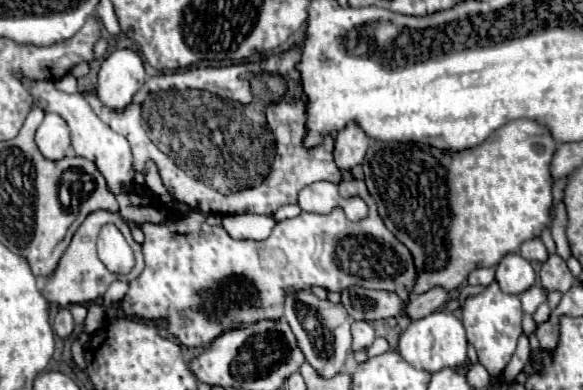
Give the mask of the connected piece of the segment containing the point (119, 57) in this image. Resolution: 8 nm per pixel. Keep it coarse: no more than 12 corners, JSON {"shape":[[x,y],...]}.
{"shape":[[113,50],[95,92],[123,112],[147,74],[137,50]]}

